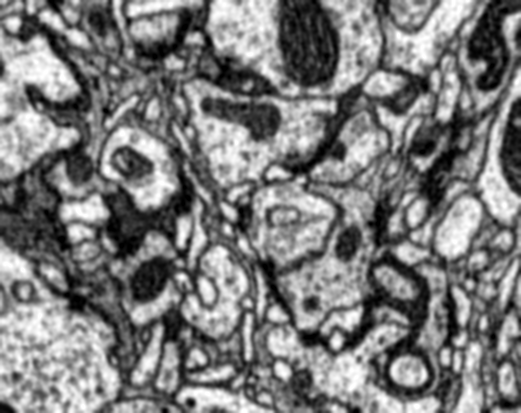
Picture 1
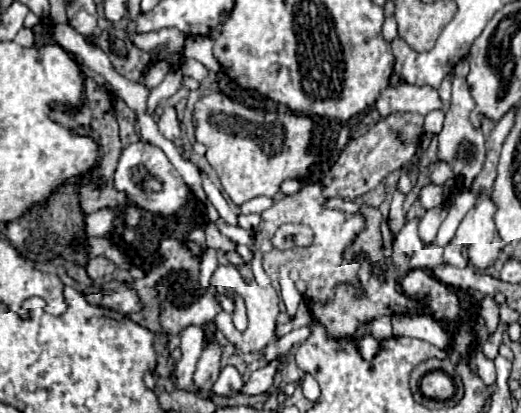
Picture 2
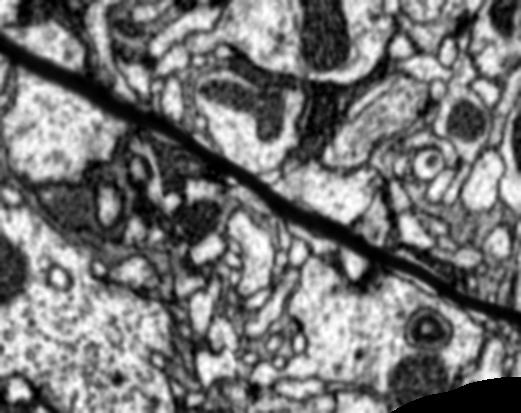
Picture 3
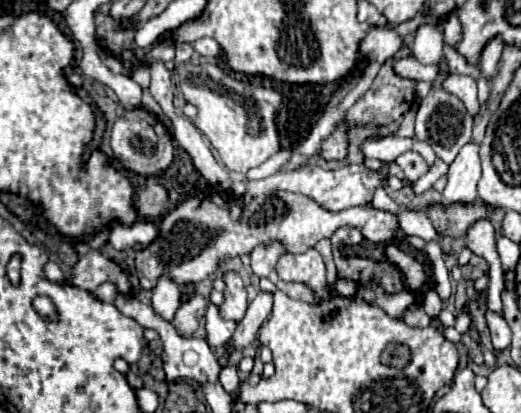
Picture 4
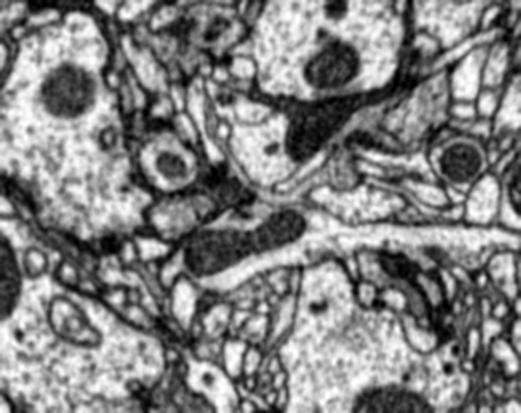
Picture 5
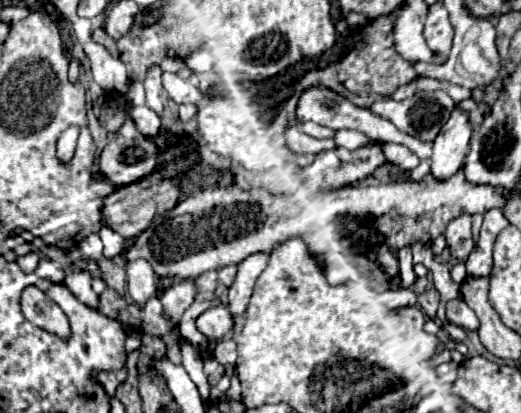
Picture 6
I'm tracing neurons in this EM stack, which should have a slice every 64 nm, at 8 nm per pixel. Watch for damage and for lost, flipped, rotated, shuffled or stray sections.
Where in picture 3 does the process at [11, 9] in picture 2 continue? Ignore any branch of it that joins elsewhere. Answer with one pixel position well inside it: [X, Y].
[5, 11]

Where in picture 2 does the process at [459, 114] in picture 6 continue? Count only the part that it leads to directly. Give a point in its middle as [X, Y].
[476, 231]

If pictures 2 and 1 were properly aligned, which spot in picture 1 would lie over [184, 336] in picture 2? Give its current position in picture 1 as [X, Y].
[152, 322]

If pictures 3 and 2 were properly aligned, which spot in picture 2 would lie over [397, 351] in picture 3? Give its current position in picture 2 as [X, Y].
[404, 402]

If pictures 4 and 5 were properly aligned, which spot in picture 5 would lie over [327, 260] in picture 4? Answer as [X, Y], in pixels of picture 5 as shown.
[351, 276]

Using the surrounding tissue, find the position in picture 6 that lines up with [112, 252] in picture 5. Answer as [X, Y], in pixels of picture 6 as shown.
[76, 244]

